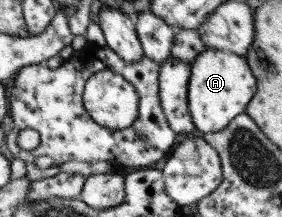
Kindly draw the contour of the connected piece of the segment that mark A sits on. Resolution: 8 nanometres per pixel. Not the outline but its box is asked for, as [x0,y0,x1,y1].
[187,48,255,133]

